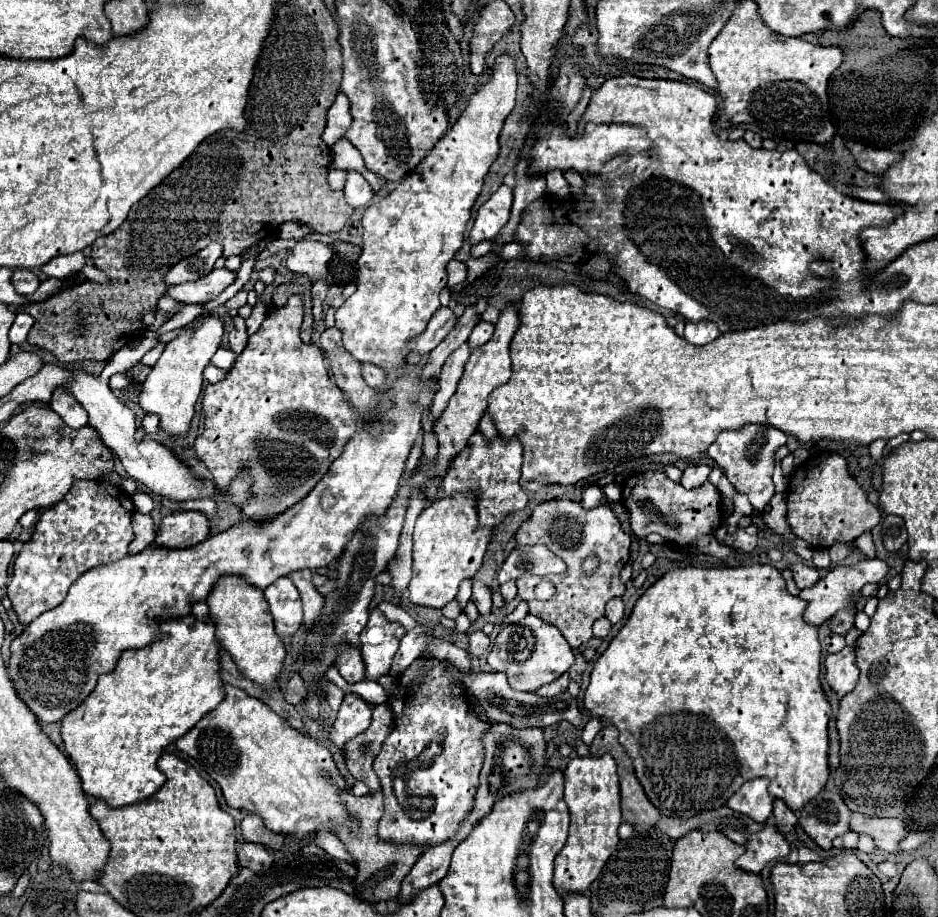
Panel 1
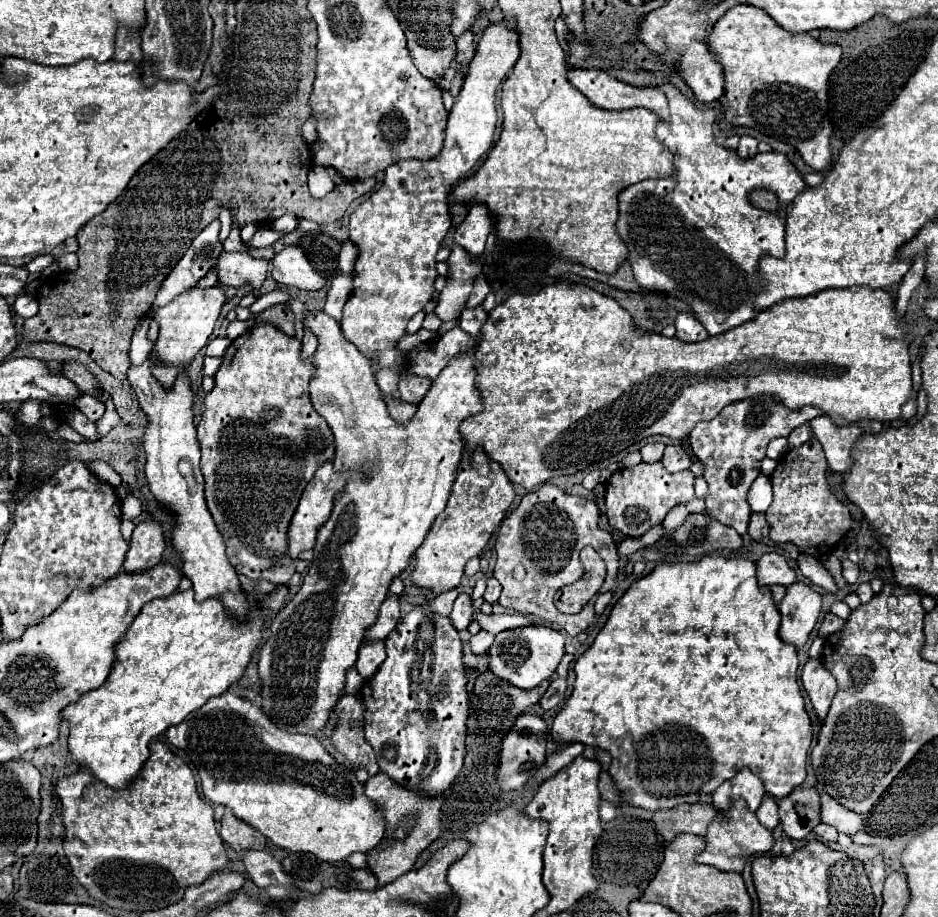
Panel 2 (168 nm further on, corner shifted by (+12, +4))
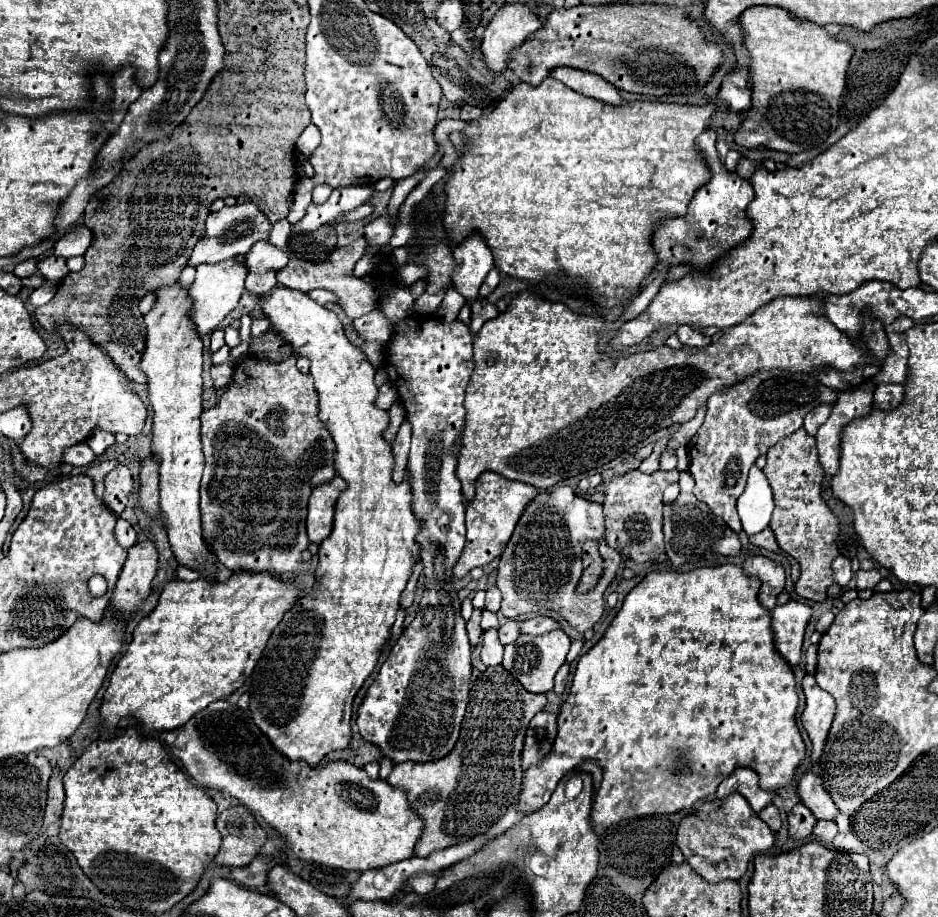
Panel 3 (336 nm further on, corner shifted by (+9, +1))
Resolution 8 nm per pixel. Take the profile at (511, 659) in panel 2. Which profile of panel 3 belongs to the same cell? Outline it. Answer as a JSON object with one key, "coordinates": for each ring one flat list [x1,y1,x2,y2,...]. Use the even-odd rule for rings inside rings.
{"coordinates":[[558,629,550,631,548,635,534,637,534,635,522,635,514,643,506,645,504,651,504,669,508,669,530,693,548,693,554,687,554,675,560,669,560,665,566,661,566,653,570,649,570,637]]}

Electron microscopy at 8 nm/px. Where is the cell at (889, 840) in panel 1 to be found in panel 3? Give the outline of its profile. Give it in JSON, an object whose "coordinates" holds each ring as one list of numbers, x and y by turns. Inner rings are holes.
{"coordinates":[[812,771,804,773,798,783,796,783,796,793,800,797,800,801,804,805,808,805,808,809,814,813,816,819,826,819,832,821,836,817,836,805,832,801,832,797,826,793,826,789,822,787,822,781,818,775,814,775]]}

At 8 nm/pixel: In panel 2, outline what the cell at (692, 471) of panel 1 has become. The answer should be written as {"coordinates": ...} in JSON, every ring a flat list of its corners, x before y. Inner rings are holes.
{"coordinates":[[667,446,661,462,667,468,667,472,681,472,691,466,691,458,681,446]]}

